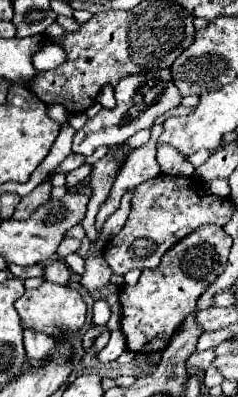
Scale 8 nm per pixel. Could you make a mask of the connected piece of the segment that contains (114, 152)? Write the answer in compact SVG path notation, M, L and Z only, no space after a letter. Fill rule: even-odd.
M117 144L117 146L111 146L109 152L95 162L93 166L93 172L89 176L89 184L91 184L91 200L87 204L87 214L83 218L83 228L89 236L89 240L93 242L97 238L97 232L95 232L95 214L99 212L99 206L109 198L109 192L111 192L111 186L115 182L115 176L117 176L117 170L119 170L119 160L123 160L123 154L125 154L125 148L123 144Z

